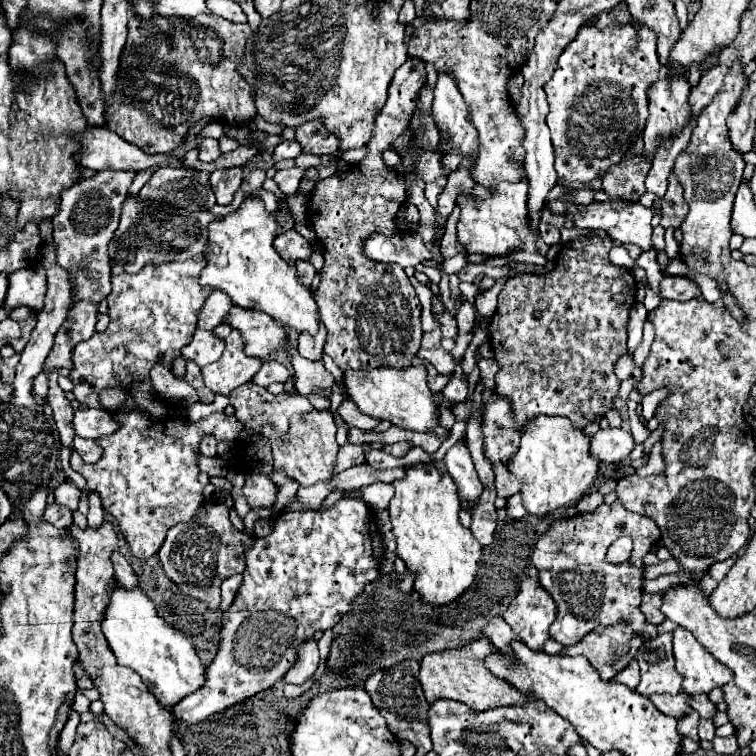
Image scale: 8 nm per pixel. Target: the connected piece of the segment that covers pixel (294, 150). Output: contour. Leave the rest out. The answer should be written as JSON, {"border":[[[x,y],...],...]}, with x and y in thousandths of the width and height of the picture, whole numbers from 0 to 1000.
{"border":[[[386,183],[386,185],[378,185],[370,193],[365,193],[360,209],[362,209],[362,214],[370,214],[376,209],[392,209],[394,204],[399,204],[399,193],[394,190],[392,183]]]}

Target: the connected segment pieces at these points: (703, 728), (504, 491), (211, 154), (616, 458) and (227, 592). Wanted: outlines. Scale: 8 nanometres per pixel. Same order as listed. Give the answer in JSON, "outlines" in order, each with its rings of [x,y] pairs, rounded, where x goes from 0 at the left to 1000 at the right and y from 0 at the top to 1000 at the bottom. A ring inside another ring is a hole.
{"outlines":[[[[926,952],[926,960],[923,960],[923,974],[926,979],[944,979],[944,955],[942,952]]],[[[656,614],[653,616],[653,624],[656,624],[656,648],[659,648],[659,656],[672,659],[672,656],[688,651],[688,635],[680,632],[672,624],[672,616],[669,614]]],[[[272,183],[272,185],[265,190],[265,204],[262,204],[262,209],[265,209],[267,214],[283,214],[283,212],[288,212],[291,206],[294,206],[294,201],[291,201],[288,185]]],[[[825,566],[791,569],[783,579],[783,603],[796,614],[817,614],[833,603],[839,593],[839,579]]],[[[320,759],[304,762],[294,770],[294,799],[291,799],[294,810],[299,810],[299,804],[304,804],[304,799],[310,796],[310,788],[315,786],[317,775],[320,775]]]]}

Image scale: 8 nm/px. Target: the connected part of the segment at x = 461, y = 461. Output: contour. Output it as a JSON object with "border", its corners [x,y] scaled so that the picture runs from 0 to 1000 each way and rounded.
{"border":[[[603,585],[593,595],[587,614],[606,643],[606,656],[608,656],[611,672],[616,677],[624,677],[627,667],[632,667],[632,656],[638,653],[638,638],[632,635],[632,627],[627,622],[619,593],[611,585]]]}

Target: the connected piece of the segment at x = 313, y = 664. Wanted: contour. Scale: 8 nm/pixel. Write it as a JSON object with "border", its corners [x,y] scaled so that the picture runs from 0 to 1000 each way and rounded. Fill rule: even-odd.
{"border":[[[407,847],[402,854],[397,854],[394,876],[381,886],[381,892],[376,894],[376,902],[386,902],[394,907],[402,905],[418,889],[421,876],[423,876],[423,868],[421,868],[421,857],[418,857],[418,847]]]}

